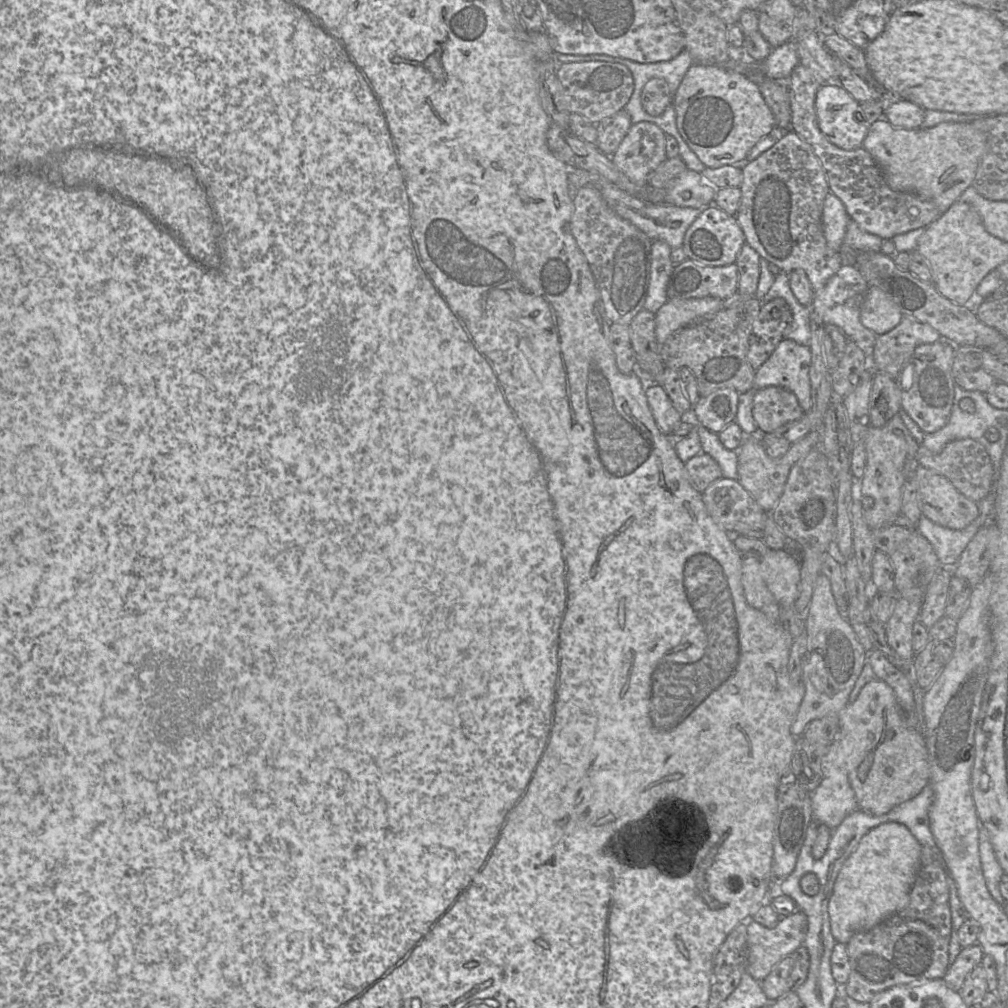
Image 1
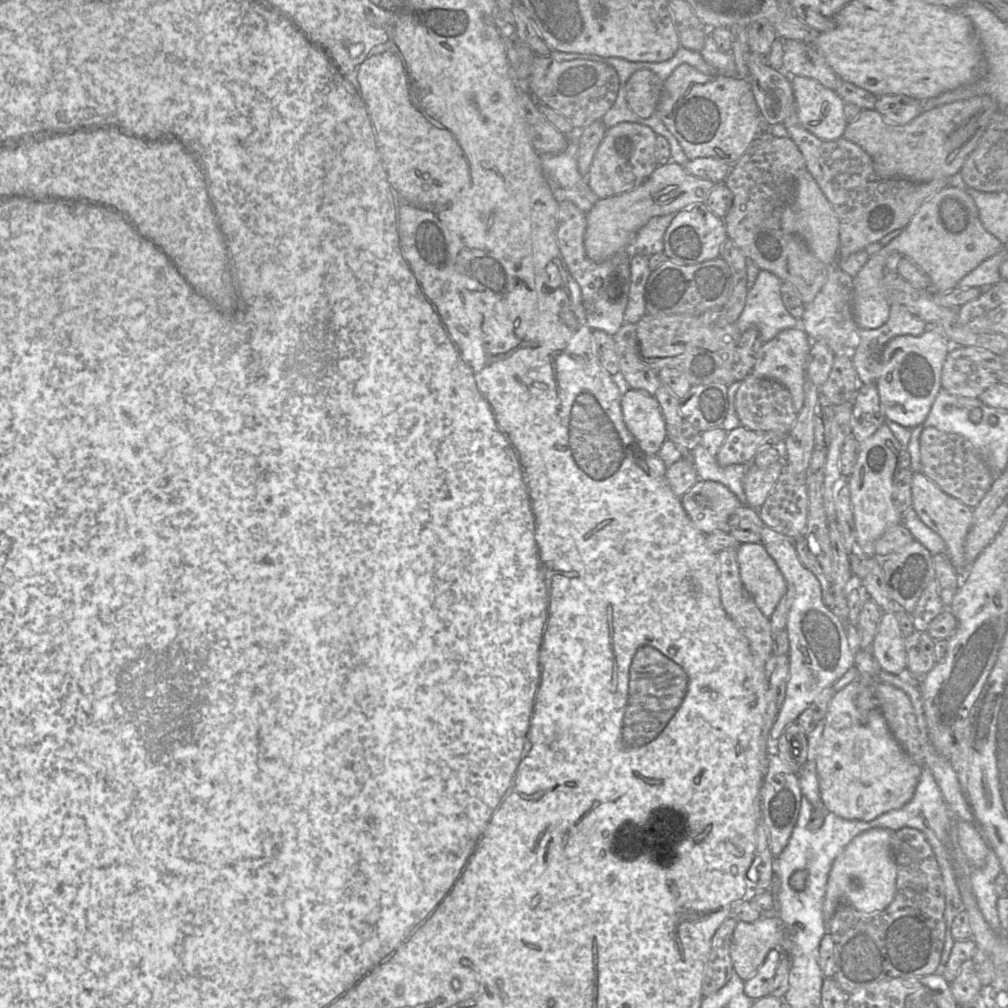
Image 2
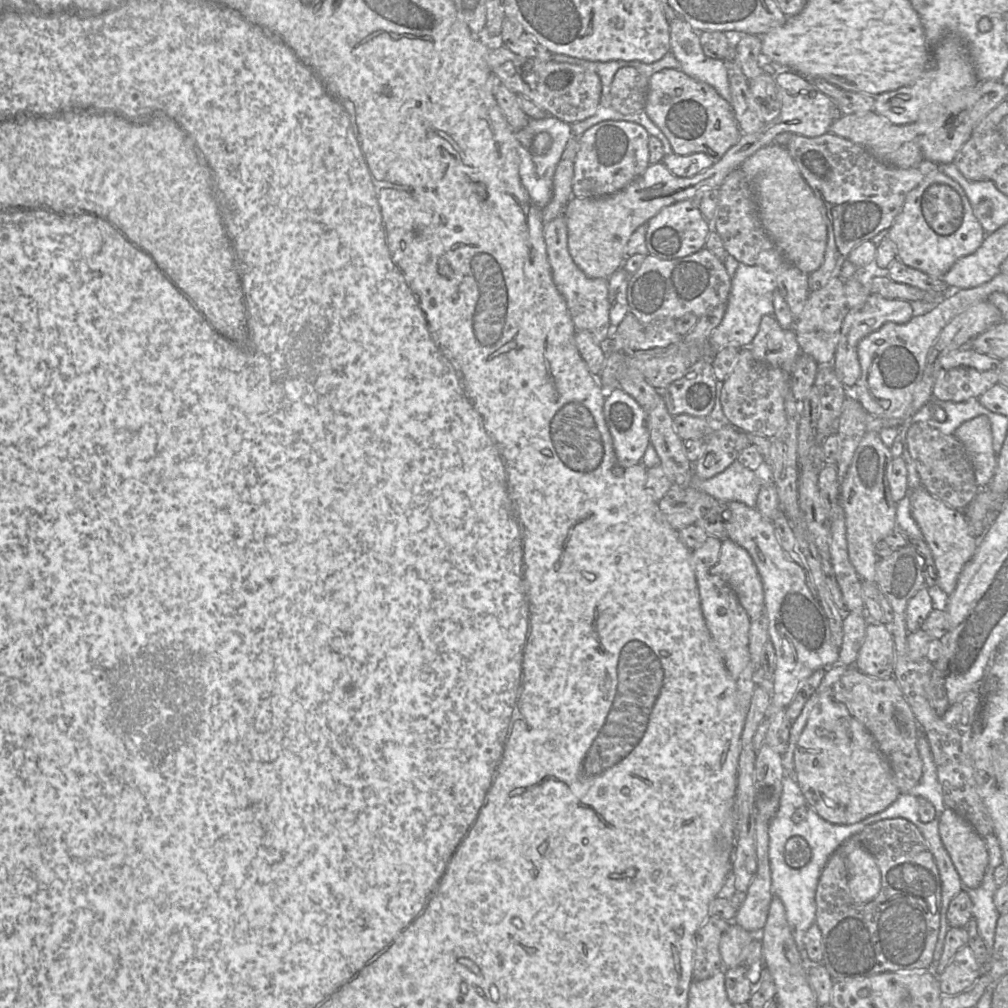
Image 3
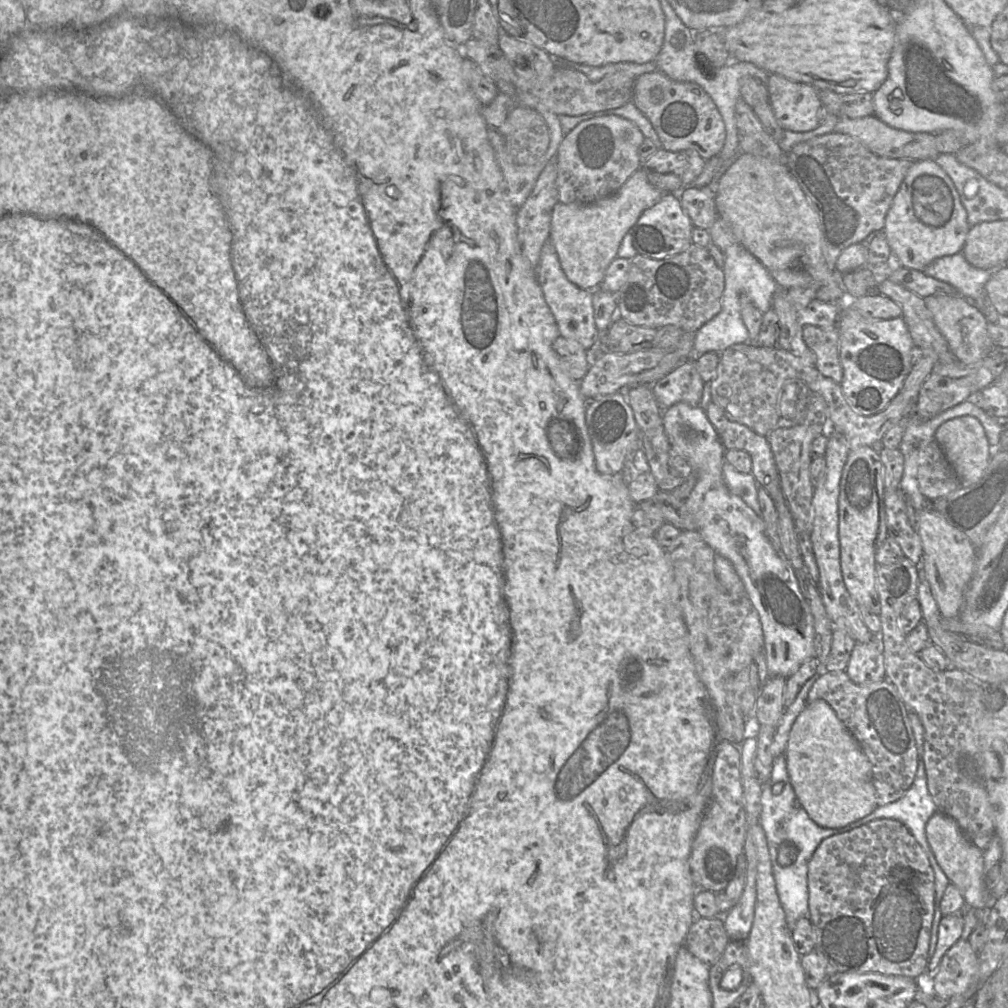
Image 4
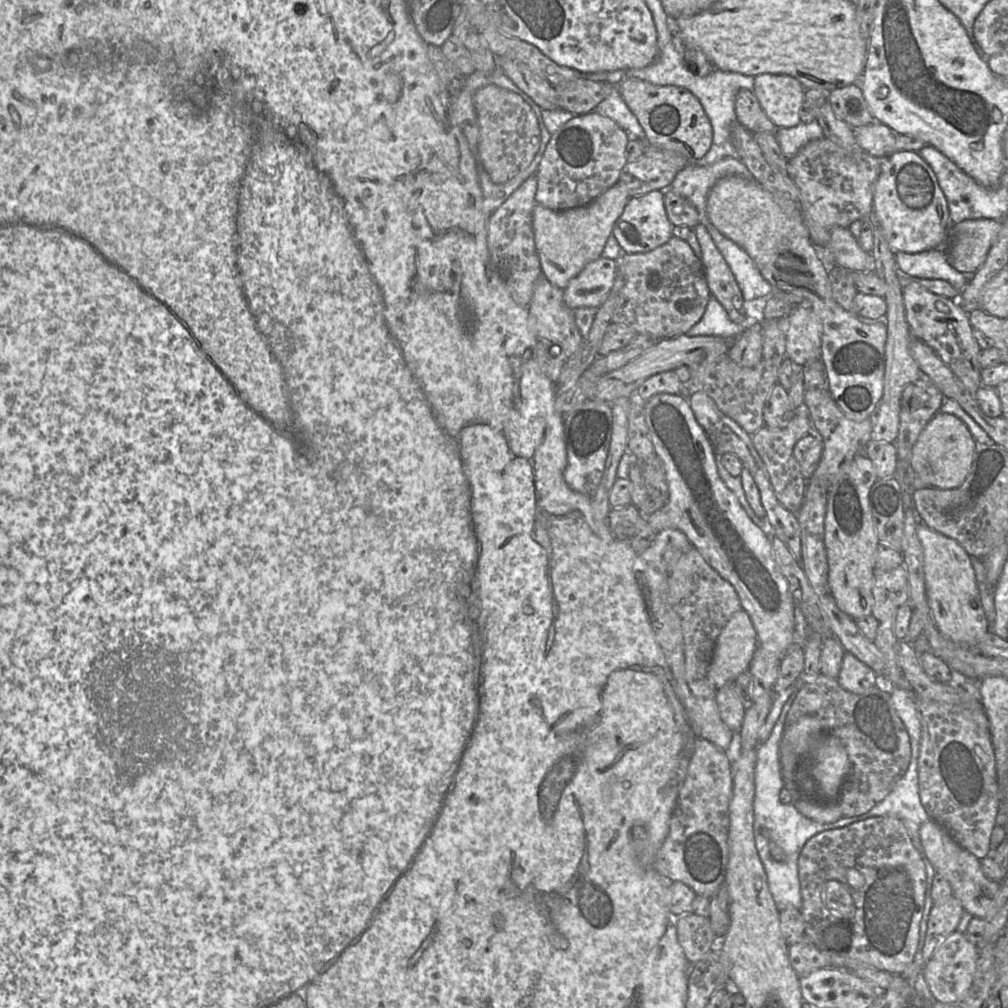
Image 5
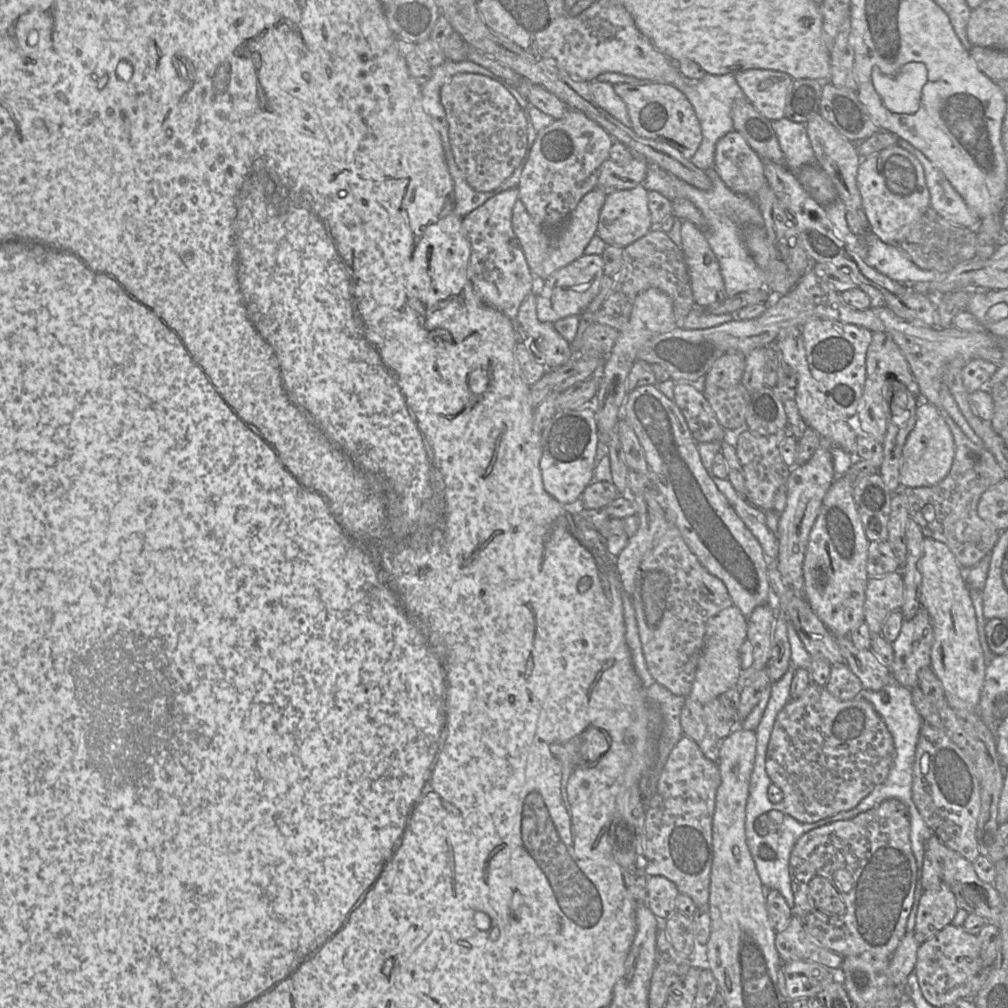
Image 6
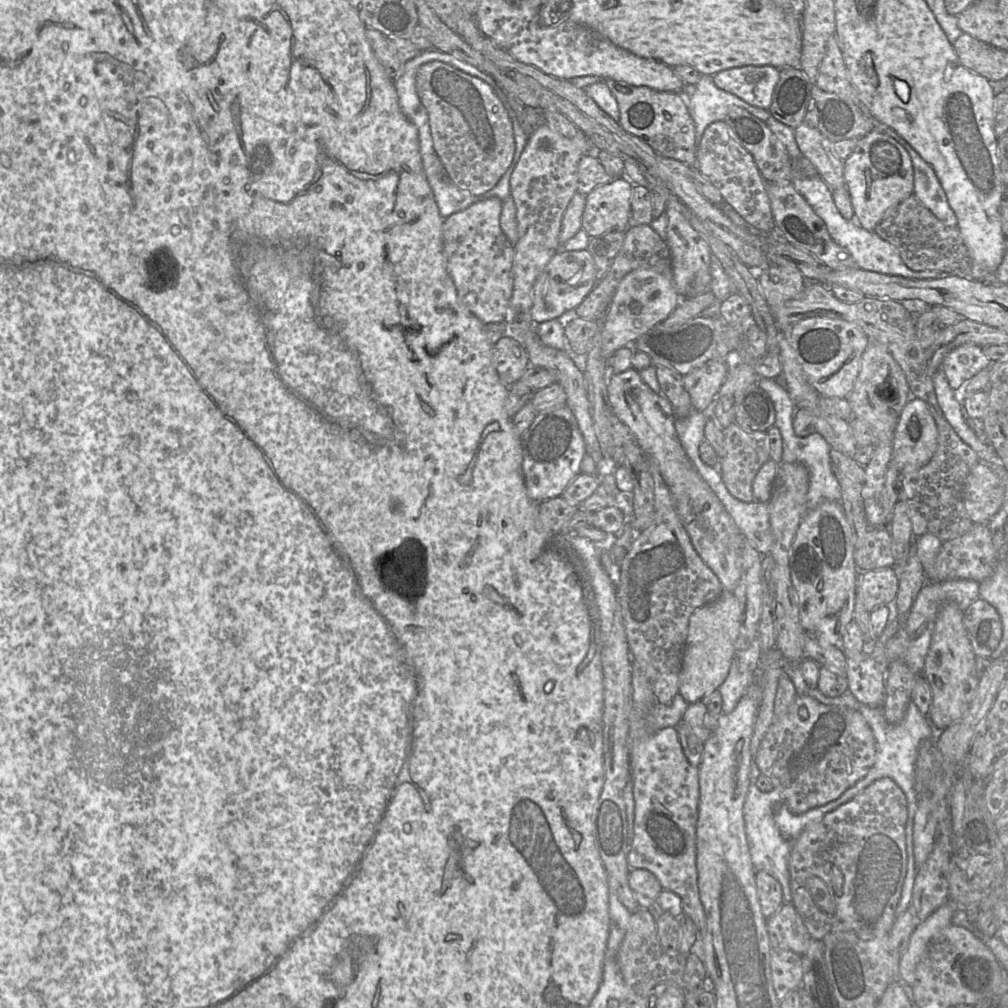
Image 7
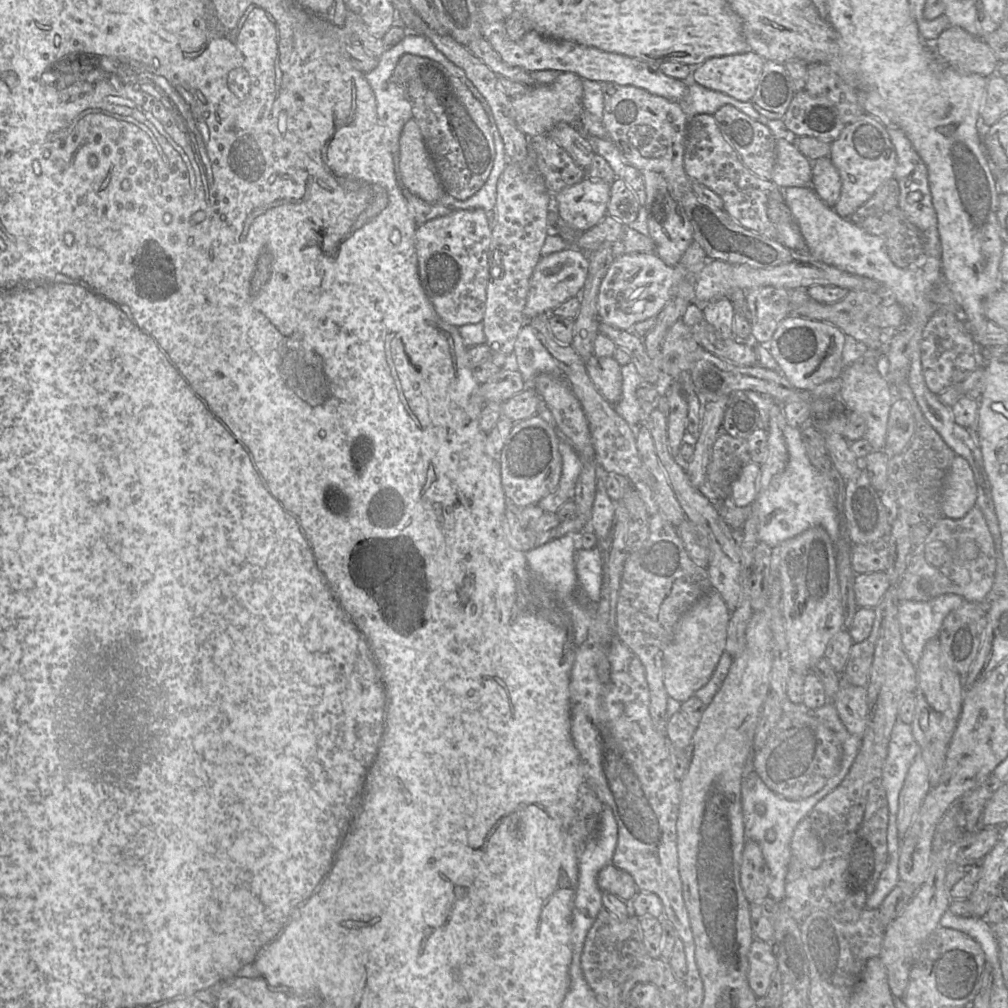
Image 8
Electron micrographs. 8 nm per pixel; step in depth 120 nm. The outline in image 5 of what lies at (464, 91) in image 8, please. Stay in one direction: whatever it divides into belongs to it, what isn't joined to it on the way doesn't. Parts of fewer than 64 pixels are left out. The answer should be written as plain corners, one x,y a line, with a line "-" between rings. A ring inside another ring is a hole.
494,84
478,89
473,104
479,126
479,163
493,183
505,183
525,170
537,154
541,142
537,116
519,95

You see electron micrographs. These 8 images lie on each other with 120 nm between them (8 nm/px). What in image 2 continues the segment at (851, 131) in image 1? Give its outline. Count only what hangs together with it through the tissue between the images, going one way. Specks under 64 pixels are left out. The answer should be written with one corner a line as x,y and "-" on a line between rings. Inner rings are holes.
801,76
790,77
790,83
800,124
824,141
842,138
848,122
844,115
845,102
838,92
826,88
816,80

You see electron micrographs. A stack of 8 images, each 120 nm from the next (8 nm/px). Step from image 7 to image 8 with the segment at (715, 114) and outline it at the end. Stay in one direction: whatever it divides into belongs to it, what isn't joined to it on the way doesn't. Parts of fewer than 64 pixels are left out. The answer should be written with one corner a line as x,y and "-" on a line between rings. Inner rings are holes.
688,81
689,94
683,100
680,100
682,110
689,118
697,114
713,115
719,108
724,105
732,105
739,109
750,118
757,120
765,126
769,118
761,115
751,104
751,102
739,101
727,94
719,91
708,89
694,81

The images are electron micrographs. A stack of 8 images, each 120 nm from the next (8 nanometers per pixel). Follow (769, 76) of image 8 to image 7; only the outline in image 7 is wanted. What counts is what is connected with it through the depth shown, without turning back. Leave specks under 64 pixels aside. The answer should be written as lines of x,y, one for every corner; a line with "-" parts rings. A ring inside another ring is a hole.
782,67
768,109
771,117
783,124
796,128
803,124
812,89
815,86
800,69

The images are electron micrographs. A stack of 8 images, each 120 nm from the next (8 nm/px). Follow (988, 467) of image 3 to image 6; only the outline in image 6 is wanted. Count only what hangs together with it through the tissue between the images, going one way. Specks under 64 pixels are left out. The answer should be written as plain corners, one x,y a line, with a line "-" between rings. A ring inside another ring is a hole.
924,401
916,410
916,422
902,450
900,484
906,487
929,487
941,482
949,473
955,453
950,428
932,404

